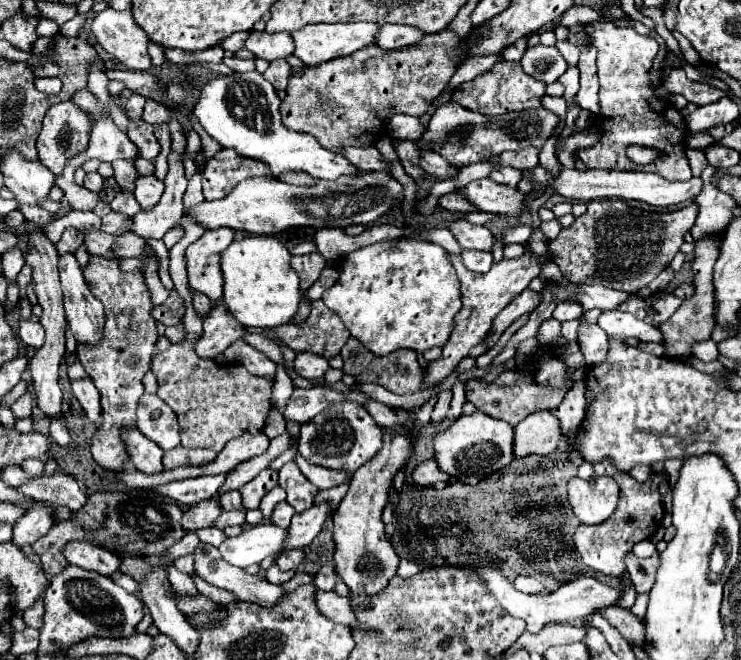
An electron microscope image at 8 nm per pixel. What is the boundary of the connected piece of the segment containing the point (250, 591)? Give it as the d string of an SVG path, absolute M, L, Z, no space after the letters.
M200 544L196 556L196 572L206 582L234 592L244 602L254 602L260 606L274 606L280 602L280 598L286 594L282 586L276 586L268 582L264 576L258 574L246 574L240 568L234 568L232 564L226 564L216 548L210 548L210 544Z

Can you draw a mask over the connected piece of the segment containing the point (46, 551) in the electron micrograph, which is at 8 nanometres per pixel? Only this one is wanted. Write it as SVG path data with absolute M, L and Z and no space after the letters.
M56 524L50 528L46 536L42 536L32 544L32 548L42 560L42 568L48 574L58 574L62 572L62 568L68 566L66 558L62 556L62 548L70 540L84 540L82 530L76 524Z

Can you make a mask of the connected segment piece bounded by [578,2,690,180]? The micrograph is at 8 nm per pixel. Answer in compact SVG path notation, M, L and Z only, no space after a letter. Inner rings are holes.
M616 2L602 4L598 8L602 20L586 24L586 38L598 50L598 78L600 78L600 112L592 124L600 128L602 136L590 148L578 152L586 168L596 170L644 170L660 174L666 180L688 180L688 158L686 158L686 120L676 106L656 94L650 84L650 68L660 50L654 38L640 36L634 28L616 26L614 20L630 18ZM630 144L646 146L658 152L658 158L648 166L640 166L626 156Z

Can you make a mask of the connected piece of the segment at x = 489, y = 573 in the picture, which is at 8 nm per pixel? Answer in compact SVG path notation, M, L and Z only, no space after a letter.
M474 568L474 572L478 572L478 576L482 578L482 582L490 588L490 592L494 592L494 596L498 598L498 602L502 604L502 608L506 612L510 612L512 616L516 618L522 618L526 622L526 630L532 632L532 634L538 634L546 624L550 622L568 622L568 620L578 620L578 618L584 618L588 614L594 614L596 610L602 610L606 606L614 606L620 602L626 582L622 580L618 588L610 588L605 584L600 583L592 576L580 576L576 578L574 582L570 584L564 584L560 586L556 592L552 594L538 594L538 596L532 596L532 594L522 594L518 592L496 568Z

